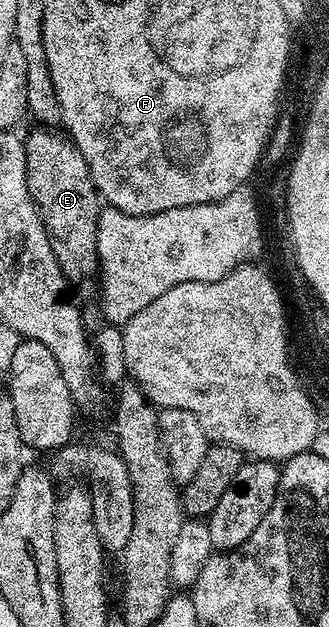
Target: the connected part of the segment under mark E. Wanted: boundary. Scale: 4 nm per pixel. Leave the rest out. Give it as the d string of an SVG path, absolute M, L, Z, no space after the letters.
M32 128L24 138L26 152L26 184L30 196L40 213L42 224L48 233L50 248L54 248L54 256L62 268L64 277L69 283L84 282L92 273L97 273L98 259L96 252L96 228L102 209L102 199L96 193L96 185L90 176L90 168L78 152L78 148L63 133L52 128Z

